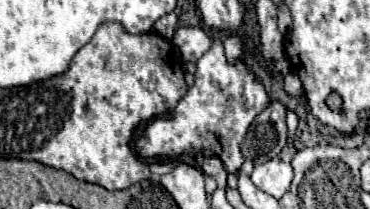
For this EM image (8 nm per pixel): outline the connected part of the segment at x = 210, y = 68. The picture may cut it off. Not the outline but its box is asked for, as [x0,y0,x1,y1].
[136,38,270,172]

